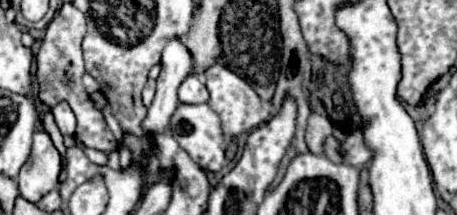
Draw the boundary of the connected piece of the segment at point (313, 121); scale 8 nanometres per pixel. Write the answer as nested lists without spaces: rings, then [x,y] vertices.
[[[313,112],[307,120],[307,134],[305,134],[305,140],[307,140],[307,146],[313,154],[321,154],[323,152],[323,140],[333,132],[333,122],[329,116],[323,116],[323,114],[317,114]]]

